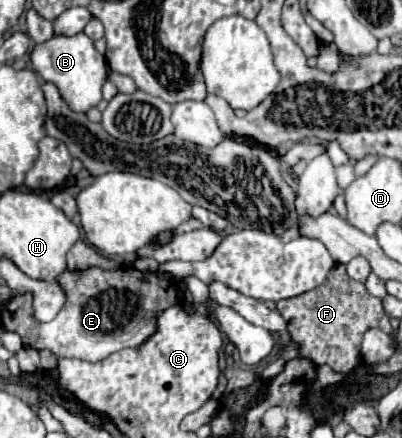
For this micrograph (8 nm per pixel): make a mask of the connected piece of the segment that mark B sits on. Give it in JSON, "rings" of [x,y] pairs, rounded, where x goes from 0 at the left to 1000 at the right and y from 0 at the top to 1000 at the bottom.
{"rings":[[[206,73],[177,87],[132,82],[127,91],[87,105],[77,123],[77,146],[107,183],[132,187],[147,201],[152,224],[167,233],[177,251],[221,256],[251,233],[251,201],[266,183],[266,142],[261,128],[236,114],[231,91],[216,87]]]}

